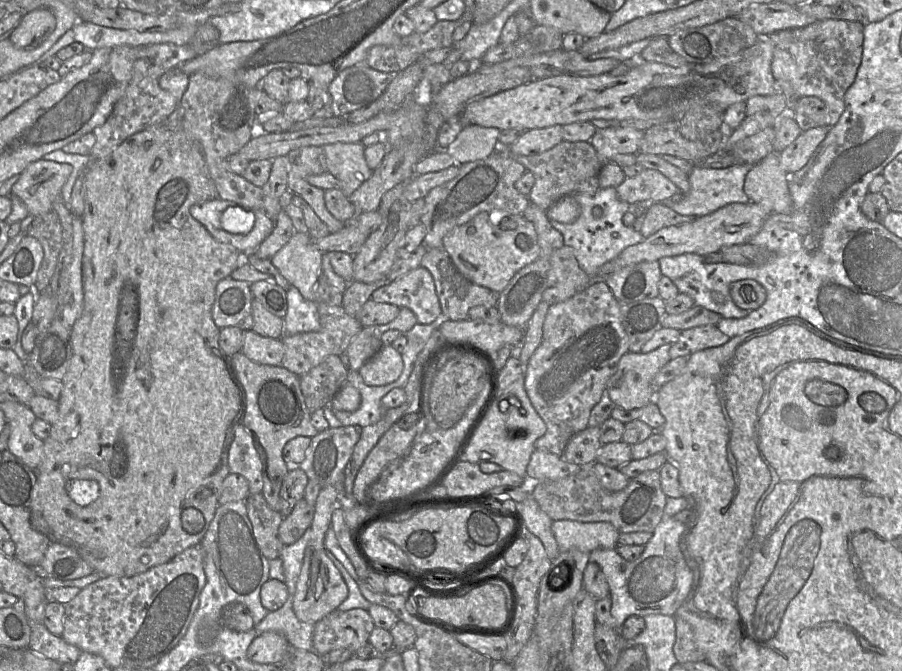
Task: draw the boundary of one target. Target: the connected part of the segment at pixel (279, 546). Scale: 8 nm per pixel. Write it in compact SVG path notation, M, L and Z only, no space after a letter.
M262 492L249 495L245 503L256 542L262 554L268 560L279 558L285 545L279 539L278 529L284 517L279 511L269 507Z

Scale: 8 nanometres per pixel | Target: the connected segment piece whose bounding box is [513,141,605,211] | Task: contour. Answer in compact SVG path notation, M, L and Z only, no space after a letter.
M562 141L553 148L530 156L513 156L526 171L534 176L534 184L528 195L529 202L542 210L548 210L561 198L574 194L576 186L591 178L597 177L605 162L598 156L590 141Z

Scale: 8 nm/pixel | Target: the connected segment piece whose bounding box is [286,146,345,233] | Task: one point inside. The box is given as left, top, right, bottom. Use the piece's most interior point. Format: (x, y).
(305, 161)

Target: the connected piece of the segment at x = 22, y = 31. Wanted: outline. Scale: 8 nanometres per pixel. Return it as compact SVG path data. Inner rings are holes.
M36 9L24 14L10 36L12 44L30 51L39 47L54 31L56 17L47 9Z

